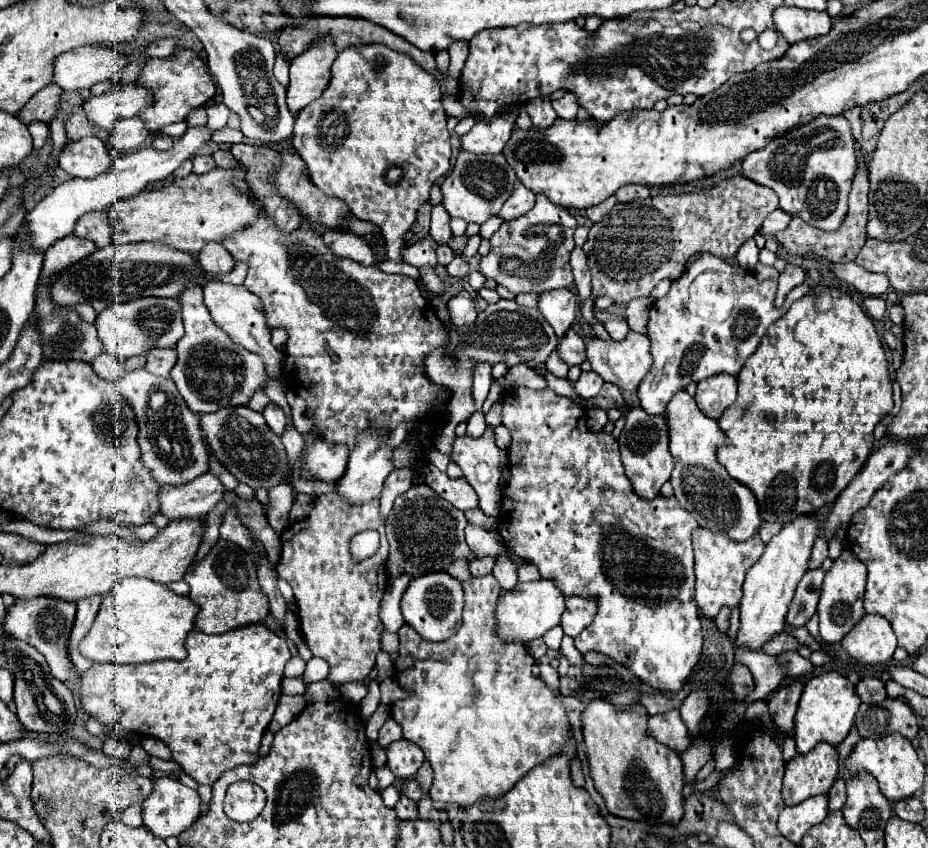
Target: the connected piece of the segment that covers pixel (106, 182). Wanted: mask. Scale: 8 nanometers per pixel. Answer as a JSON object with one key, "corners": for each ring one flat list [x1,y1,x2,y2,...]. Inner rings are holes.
{"corners":[[190,126,188,132,182,138,178,138,174,142,174,146,170,150,166,150,166,152,156,150,156,148,140,148,140,150,136,150,132,154,126,154,126,156,118,158,114,162,112,170,108,174,102,174,100,178,92,178,92,180,74,178,74,180,68,180,68,182,56,186,44,200,40,200,36,204,34,210,30,210,24,216,24,222,28,224,28,232,32,234,34,246,38,250,48,250,56,240,60,240,60,238,64,238,64,236,74,232,74,224,80,218,80,214,90,212,90,210,98,210,98,208,108,210,110,206,114,206,122,198,128,198,128,196,140,192,150,182,164,180,184,160,188,160,200,148,204,148,214,138,214,134,216,134,216,130,210,130,208,126]]}

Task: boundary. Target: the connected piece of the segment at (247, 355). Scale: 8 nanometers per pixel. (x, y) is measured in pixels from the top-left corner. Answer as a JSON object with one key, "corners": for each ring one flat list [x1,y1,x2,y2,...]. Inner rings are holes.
{"corners":[[204,274,190,276,186,280,184,292,180,292,178,296,186,332,182,340,176,344,178,362,172,368,172,380,178,386,178,392,186,400,188,408,196,414,206,414,218,410,220,406,246,404,254,390,262,388,262,384,268,380,264,362,256,354,244,350,242,346,236,346,228,338,228,334,224,334,214,324,208,308,202,302,202,282]]}

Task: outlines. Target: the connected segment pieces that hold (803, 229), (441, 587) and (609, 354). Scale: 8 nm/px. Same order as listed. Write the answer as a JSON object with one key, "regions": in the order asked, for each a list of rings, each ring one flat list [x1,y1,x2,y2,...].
{"regions":[[[860,154,858,168,856,168,856,174,852,180,852,190,848,196,848,212,846,212,840,228,834,232,824,232,824,230,808,226,802,218,792,216,788,228,782,230,776,236,776,240,784,248,784,252,794,258,806,258,812,254,812,256,820,256,820,258,826,258,830,262,840,262,840,264,854,262,856,256,860,254,860,248,866,242,866,218,868,218,868,164,866,164,864,156]],[[426,574,424,578,412,578,408,590,400,602,406,624,416,626,416,632,424,640,448,640,462,626,464,612,464,586,450,574]],[[628,332,628,336,622,342,602,342,594,338,588,344,588,362,592,364,592,370,598,372,606,382,616,384,622,392,638,392,640,382,646,378,648,370,652,368,652,354,650,354,650,340,646,334,638,332]]]}

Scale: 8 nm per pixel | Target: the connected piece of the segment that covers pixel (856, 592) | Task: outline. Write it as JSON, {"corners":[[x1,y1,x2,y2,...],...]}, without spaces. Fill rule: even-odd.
{"corners":[[842,552,840,558,834,560,832,568,824,576,822,596,818,602,818,606,820,606,818,616,822,620,822,628,828,628,830,644,840,642,856,626,856,622,862,620,862,616,864,616,864,608,862,608,864,588,866,588,866,566,864,566,864,562,858,560,856,554,852,554,852,552]]}

